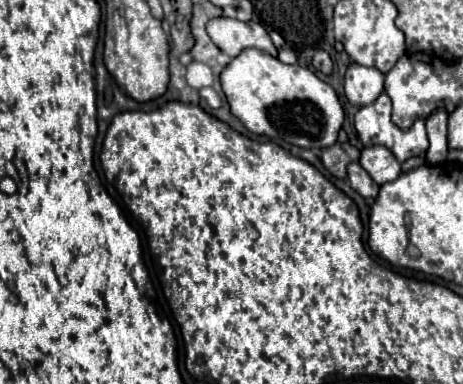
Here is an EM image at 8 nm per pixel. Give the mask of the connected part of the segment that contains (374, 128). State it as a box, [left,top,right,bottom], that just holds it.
[355,94,427,164]

